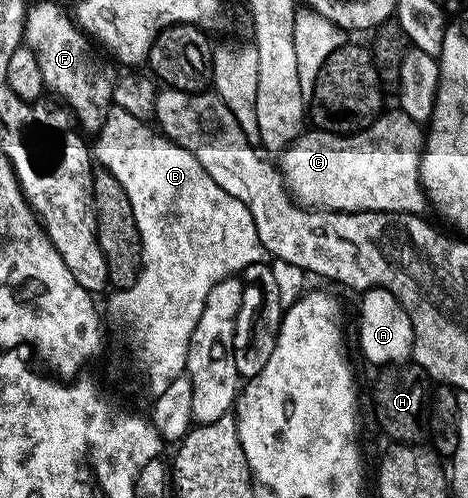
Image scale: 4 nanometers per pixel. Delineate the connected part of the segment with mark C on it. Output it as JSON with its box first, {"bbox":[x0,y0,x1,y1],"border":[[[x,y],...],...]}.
{"bbox":[281,110,429,215],"border":[[[389,110],[358,133],[346,136],[304,129],[281,154],[281,177],[288,194],[309,210],[380,210],[426,215],[429,203],[419,175],[424,131],[404,110]]]}

